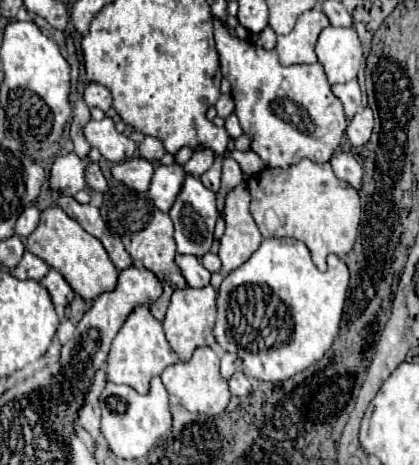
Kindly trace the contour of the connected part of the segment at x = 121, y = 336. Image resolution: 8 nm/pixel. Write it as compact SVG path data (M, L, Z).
M138 306L124 322L124 326L120 328L120 332L116 334L108 360L106 360L106 368L108 368L108 380L114 384L126 384L132 386L136 392L146 394L150 390L150 380L154 376L160 376L170 364L176 364L178 356L176 352L170 348L164 330L162 330L162 322L158 322L152 314L148 306Z

